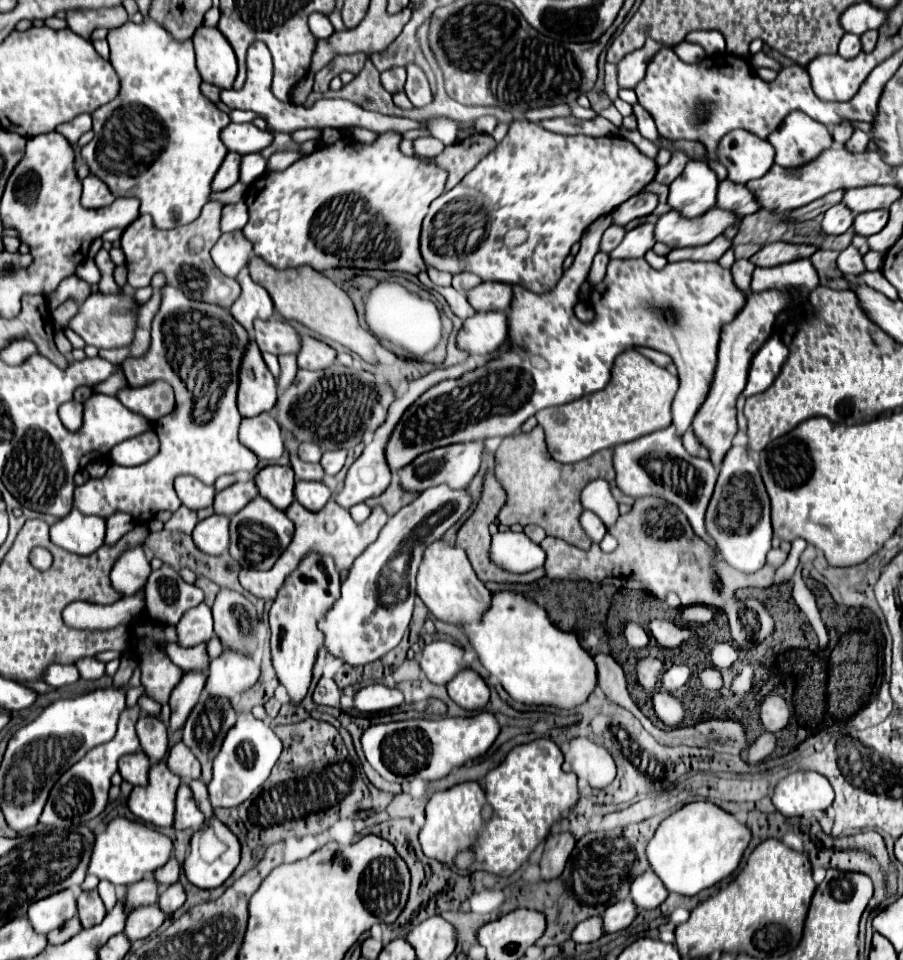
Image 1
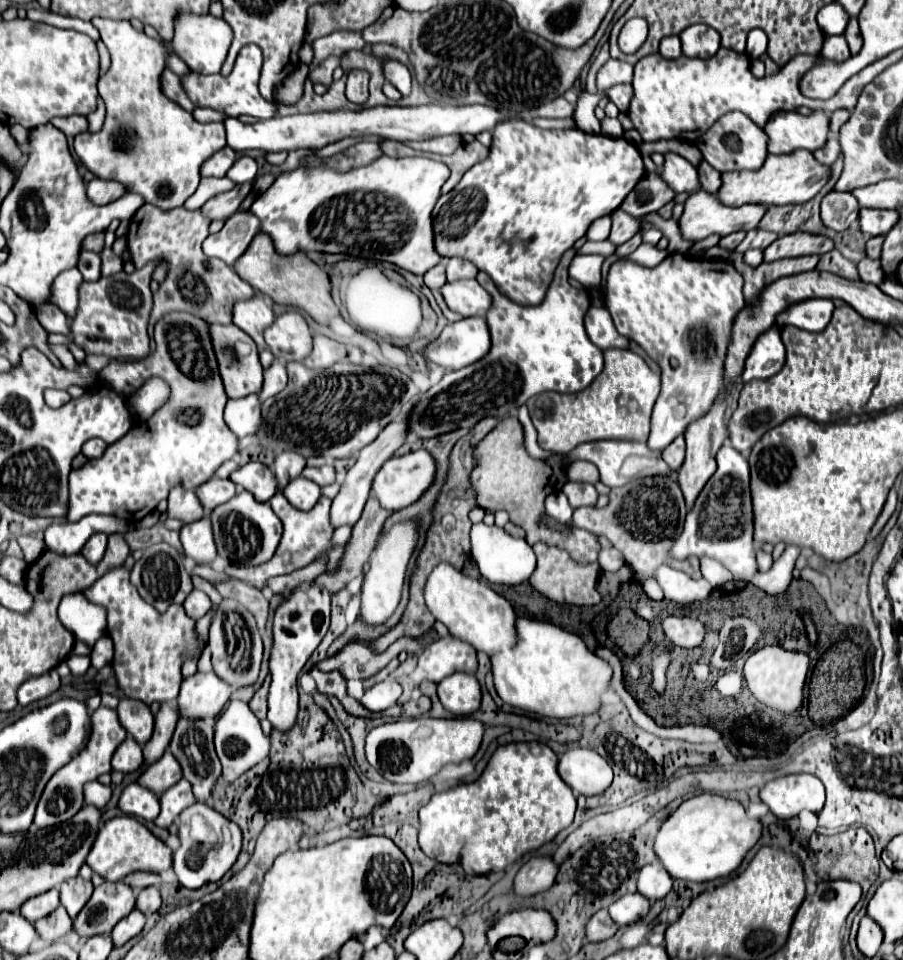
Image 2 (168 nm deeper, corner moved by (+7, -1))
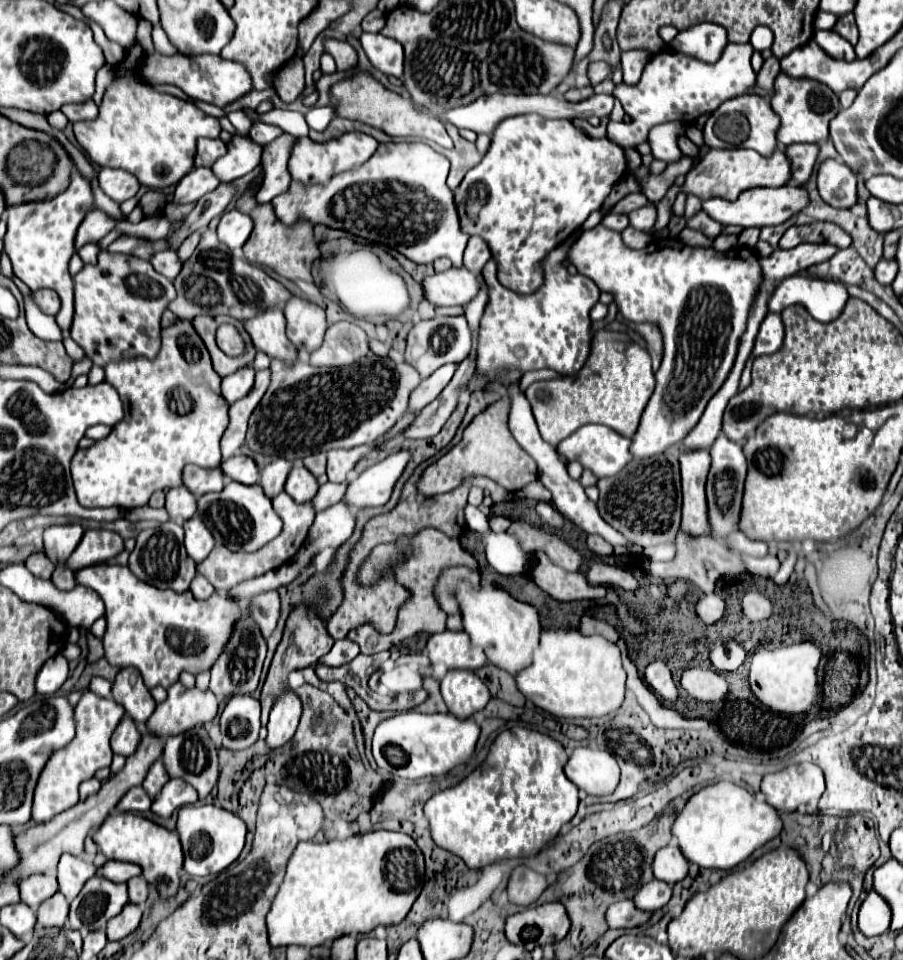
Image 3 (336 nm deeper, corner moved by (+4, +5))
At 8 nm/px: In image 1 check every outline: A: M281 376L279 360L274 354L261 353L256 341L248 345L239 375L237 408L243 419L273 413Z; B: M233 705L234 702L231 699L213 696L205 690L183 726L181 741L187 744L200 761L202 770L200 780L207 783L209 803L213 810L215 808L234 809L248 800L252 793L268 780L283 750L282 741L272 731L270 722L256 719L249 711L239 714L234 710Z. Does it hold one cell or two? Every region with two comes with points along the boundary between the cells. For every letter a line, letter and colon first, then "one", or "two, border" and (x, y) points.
A: two, border (262, 353), (262, 359), (267, 370), (277, 382)
B: two, border (239, 714), (235, 722), (227, 730), (221, 746), (212, 760), (211, 776), (207, 782)

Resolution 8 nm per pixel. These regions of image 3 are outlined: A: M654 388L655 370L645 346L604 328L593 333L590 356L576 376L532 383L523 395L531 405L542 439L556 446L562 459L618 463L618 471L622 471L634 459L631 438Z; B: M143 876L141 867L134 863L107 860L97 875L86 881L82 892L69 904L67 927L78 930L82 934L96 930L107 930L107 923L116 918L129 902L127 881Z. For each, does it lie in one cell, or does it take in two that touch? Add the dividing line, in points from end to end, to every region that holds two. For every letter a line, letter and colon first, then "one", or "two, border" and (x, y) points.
A: two, border (630, 438), (603, 424), (588, 423), (580, 426), (556, 446)
B: two, border (98, 873), (114, 882), (126, 883)

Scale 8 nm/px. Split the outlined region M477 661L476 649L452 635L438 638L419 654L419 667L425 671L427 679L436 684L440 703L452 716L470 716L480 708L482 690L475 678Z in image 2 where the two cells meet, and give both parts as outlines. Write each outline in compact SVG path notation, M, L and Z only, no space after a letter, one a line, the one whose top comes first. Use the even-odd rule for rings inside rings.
M452 635L438 638L419 654L419 667L435 684L453 673L475 674L477 661L476 649Z
M457 672L436 684L440 703L452 716L470 716L482 701L481 687L475 674Z

